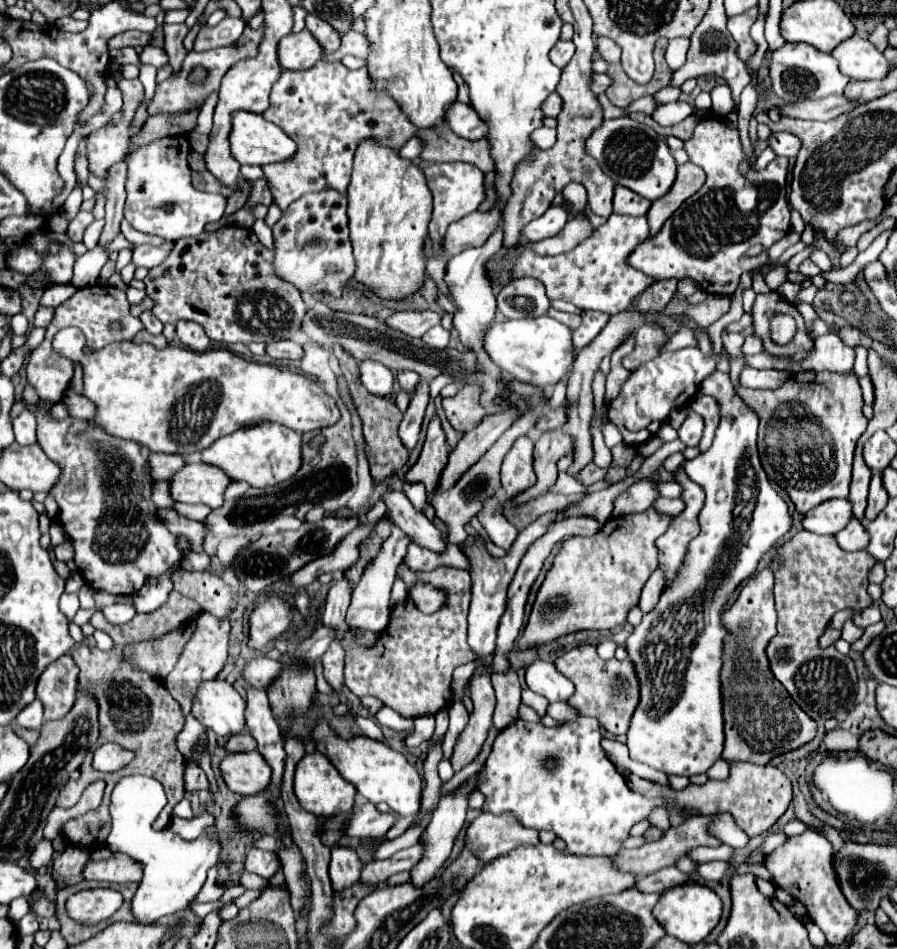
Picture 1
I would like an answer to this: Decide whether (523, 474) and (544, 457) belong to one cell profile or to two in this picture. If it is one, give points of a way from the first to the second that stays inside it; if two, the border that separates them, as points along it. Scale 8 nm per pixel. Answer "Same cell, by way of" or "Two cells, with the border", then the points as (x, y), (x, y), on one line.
Two cells, with the border (509, 504), (512, 500), (515, 500), (515, 497), (527, 492), (536, 483), (534, 444)

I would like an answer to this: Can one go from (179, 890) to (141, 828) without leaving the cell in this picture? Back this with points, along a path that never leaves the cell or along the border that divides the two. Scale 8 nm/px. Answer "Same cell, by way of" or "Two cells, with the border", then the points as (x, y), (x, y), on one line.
Same cell, by way of (167, 861)

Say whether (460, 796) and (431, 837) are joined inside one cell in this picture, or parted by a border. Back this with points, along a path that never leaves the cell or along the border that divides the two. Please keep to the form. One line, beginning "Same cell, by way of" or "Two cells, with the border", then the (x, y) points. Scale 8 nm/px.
Same cell, by way of (451, 818)

